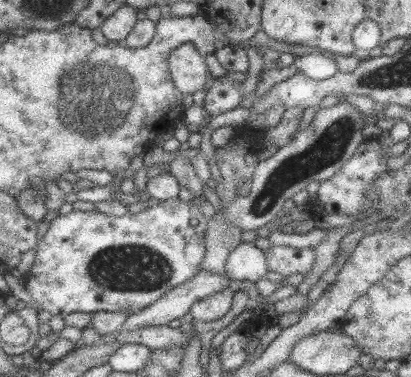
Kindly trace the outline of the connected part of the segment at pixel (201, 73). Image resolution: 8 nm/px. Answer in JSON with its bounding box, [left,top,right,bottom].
[167,43,210,96]

